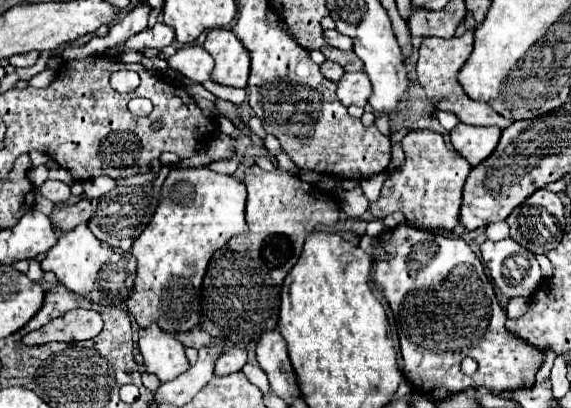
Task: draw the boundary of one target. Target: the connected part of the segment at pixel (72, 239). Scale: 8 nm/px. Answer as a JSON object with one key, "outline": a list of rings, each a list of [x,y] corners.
{"outline":[[[80,224],[74,230],[60,236],[60,240],[46,252],[40,266],[42,270],[54,272],[58,282],[66,286],[70,292],[76,292],[96,304],[124,308],[126,300],[134,290],[136,258],[132,256],[132,252],[100,242],[86,224]]]}

